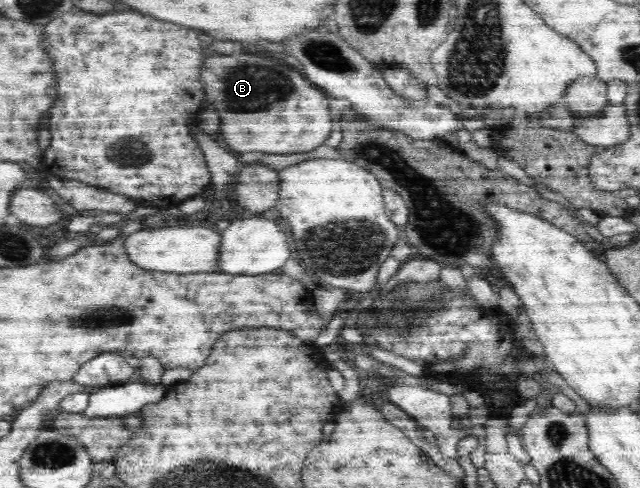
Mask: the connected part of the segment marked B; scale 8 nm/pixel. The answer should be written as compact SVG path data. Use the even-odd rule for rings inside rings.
M252 54L212 56L206 58L202 82L206 86L208 104L222 118L222 136L230 152L268 152L268 154L306 153L325 146L330 133L335 129L330 118L330 106L324 92L314 88L302 74L282 66L278 60L260 58Z

